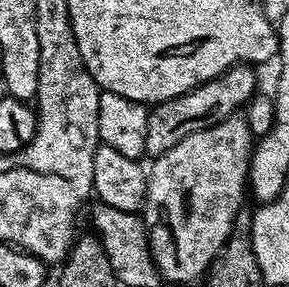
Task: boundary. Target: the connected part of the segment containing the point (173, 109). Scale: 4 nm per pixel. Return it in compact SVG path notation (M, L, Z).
M244 63L226 69L211 81L190 89L188 93L177 95L168 101L160 101L147 115L147 152L148 158L160 157L169 147L177 147L185 135L193 135L193 131L205 131L225 119L236 116L255 96L255 73L250 64Z

